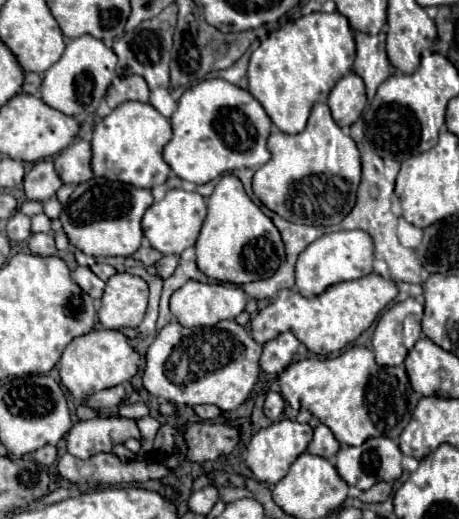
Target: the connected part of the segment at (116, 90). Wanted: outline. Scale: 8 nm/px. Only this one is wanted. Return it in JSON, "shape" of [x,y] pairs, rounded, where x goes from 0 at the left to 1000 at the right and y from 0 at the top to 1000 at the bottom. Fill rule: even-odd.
{"shape":[[[279,145],[253,152],[231,175],[231,198],[248,210],[275,195],[322,195],[322,160],[305,145]]]}

